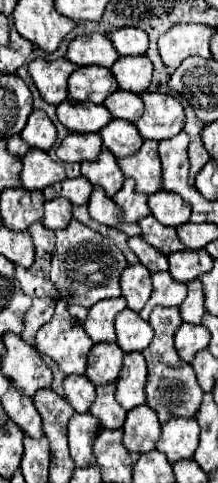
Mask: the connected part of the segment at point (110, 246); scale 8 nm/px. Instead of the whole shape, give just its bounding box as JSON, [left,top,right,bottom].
[51,220,127,308]

